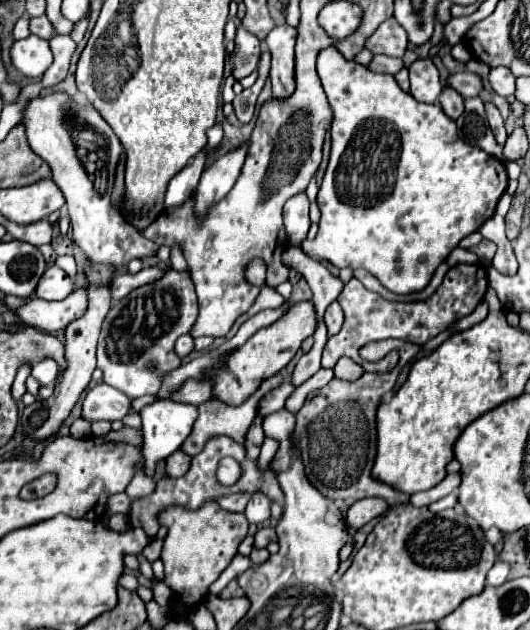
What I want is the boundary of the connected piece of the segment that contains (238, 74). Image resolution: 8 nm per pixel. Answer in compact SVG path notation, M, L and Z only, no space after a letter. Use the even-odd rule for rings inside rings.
M240 25L236 31L236 47L230 59L234 65L232 73L236 79L250 75L258 67L260 39L256 39L256 35L248 35L248 31L244 31L244 27Z

